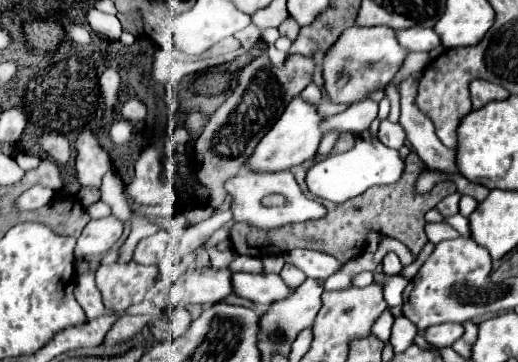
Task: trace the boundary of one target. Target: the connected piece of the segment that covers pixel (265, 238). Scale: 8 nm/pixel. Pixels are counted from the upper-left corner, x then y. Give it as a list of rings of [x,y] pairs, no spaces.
[[[399,180],[395,184],[389,186],[379,186],[379,190],[365,190],[361,196],[347,200],[343,204],[331,204],[331,202],[323,202],[327,208],[327,214],[319,220],[307,220],[307,222],[299,222],[299,224],[287,224],[281,228],[273,228],[273,230],[259,230],[251,224],[235,224],[231,228],[231,246],[237,254],[245,254],[245,256],[269,256],[271,254],[271,246],[275,254],[283,254],[287,250],[293,248],[315,248],[321,252],[327,252],[331,256],[335,256],[341,264],[359,256],[363,252],[363,242],[367,240],[367,234],[371,230],[381,232],[383,236],[395,238],[399,242],[403,242],[413,256],[417,256],[421,252],[421,248],[427,244],[427,236],[425,236],[425,220],[423,214],[427,210],[431,210],[433,206],[437,206],[445,196],[457,192],[453,182],[443,182],[437,184],[431,192],[419,196],[413,192],[413,184],[415,180]]]

